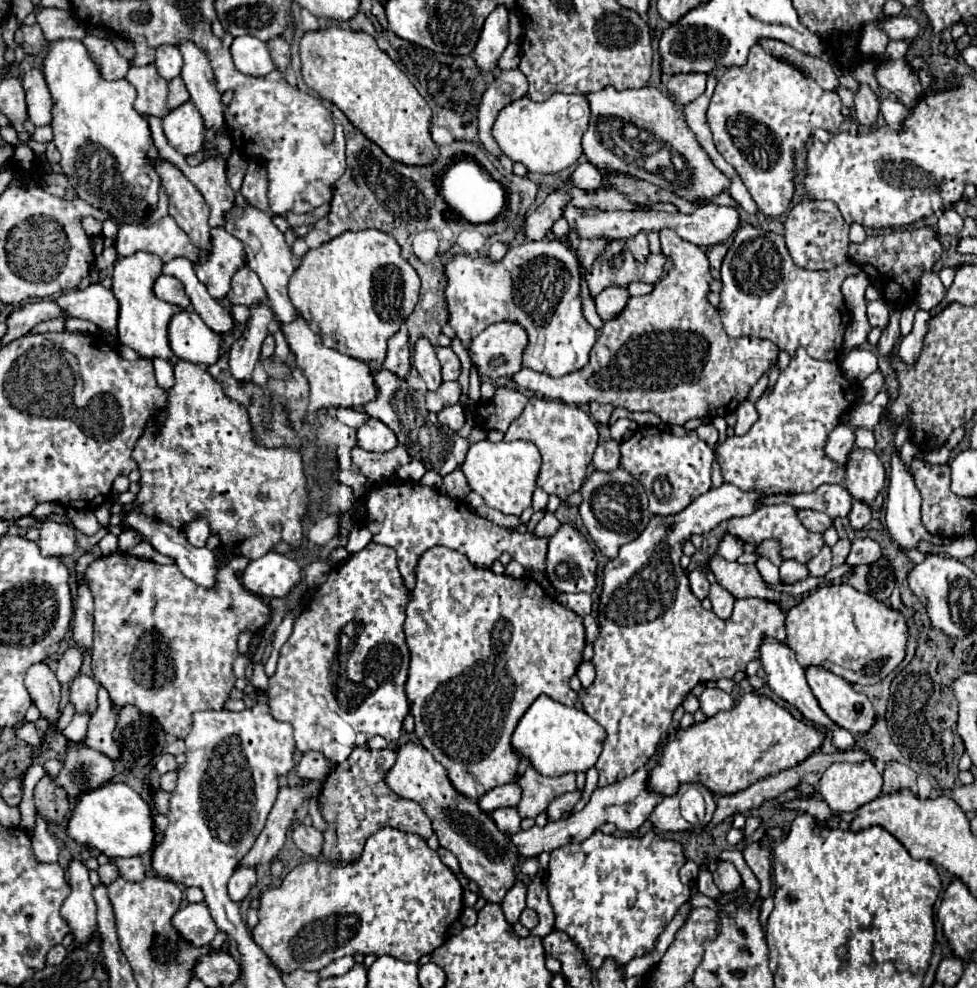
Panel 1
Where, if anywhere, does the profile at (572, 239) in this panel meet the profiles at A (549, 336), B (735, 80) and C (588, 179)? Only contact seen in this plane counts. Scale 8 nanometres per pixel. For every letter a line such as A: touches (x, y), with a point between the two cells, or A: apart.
A: touches (569, 247)
B: apart
C: apart

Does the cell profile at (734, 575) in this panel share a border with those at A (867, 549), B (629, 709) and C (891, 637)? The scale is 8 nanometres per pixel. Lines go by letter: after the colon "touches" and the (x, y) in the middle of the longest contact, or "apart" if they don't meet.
A: apart
B: touches (766, 600)
C: touches (793, 606)

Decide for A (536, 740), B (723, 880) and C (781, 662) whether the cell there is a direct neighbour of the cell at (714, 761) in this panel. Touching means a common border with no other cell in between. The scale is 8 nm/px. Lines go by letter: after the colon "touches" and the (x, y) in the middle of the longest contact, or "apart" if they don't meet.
A: apart
B: apart
C: touches (816, 725)

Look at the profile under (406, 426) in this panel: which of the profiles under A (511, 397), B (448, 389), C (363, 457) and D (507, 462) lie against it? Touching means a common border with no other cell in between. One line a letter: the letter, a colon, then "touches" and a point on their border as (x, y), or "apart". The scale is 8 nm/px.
A: touches (482, 427)
B: touches (427, 408)
C: touches (406, 450)
D: touches (468, 449)

